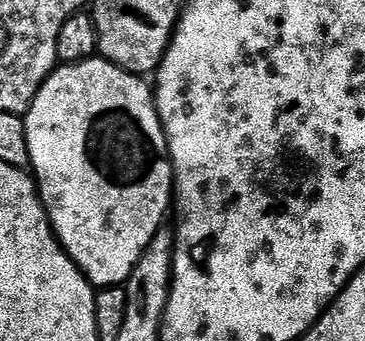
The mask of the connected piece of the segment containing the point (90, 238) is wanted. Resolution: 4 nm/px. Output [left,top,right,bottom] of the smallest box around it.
[24,56,173,288]

